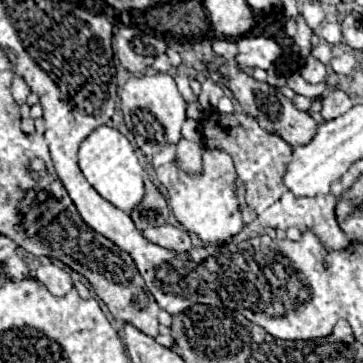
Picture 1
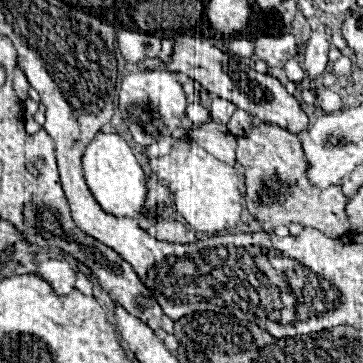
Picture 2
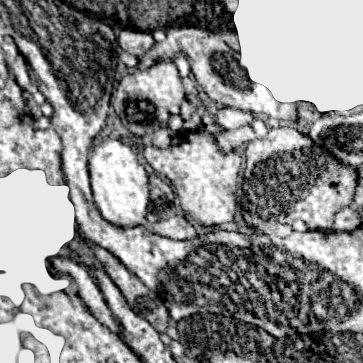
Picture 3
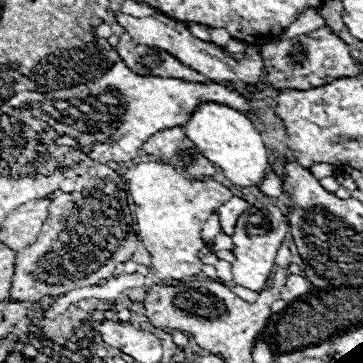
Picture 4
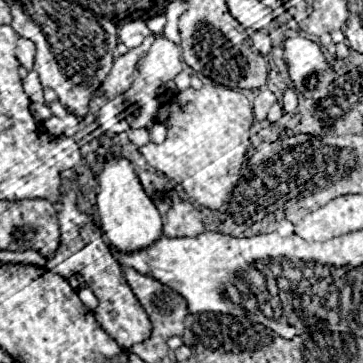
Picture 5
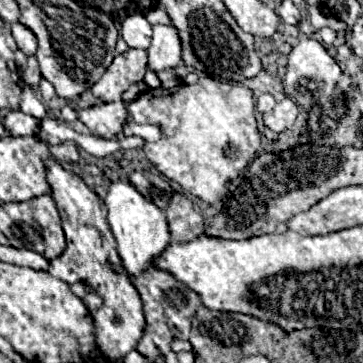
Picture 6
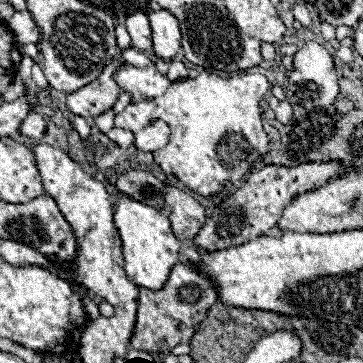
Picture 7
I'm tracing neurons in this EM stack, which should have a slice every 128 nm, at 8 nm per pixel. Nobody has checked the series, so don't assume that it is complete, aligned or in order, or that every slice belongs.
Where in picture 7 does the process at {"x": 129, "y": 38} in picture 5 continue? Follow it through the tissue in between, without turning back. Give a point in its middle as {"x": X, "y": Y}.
{"x": 138, "y": 25}

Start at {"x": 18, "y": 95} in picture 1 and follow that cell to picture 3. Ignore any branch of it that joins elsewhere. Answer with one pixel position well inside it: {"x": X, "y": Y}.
{"x": 20, "y": 68}

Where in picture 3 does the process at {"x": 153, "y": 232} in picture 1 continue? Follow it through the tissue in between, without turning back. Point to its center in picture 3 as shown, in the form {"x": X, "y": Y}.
{"x": 178, "y": 228}

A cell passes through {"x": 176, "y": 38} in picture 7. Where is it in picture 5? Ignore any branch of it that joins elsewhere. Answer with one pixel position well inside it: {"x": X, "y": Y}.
{"x": 139, "y": 105}

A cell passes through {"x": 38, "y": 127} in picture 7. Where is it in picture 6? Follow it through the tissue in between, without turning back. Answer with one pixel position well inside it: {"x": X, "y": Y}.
{"x": 19, "y": 125}

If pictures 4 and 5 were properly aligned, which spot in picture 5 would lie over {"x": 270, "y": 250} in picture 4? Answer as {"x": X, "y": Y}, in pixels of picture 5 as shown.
{"x": 136, "y": 79}

